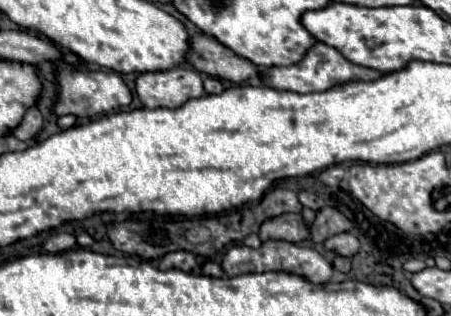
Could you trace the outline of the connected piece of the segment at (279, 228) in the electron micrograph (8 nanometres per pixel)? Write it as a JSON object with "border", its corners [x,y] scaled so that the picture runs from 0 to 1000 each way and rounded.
{"border":[[[623,677],[619,690],[596,690],[583,703],[574,728],[574,753],[592,759],[636,759],[636,766],[667,766],[685,753],[685,728],[667,696],[667,677]]]}

